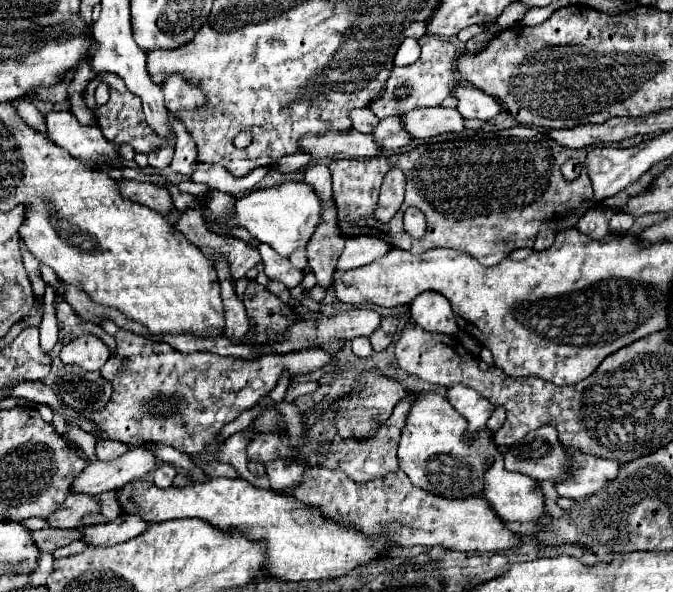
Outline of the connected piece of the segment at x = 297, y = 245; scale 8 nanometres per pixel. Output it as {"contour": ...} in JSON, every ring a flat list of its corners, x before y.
{"contour":[[289,182,267,190,255,190,251,194,237,198,235,210,237,210,237,216,233,224,247,228,255,240,269,244,277,254,287,258,295,250,305,248,307,242,311,240,313,232,321,222,323,202,309,184]]}

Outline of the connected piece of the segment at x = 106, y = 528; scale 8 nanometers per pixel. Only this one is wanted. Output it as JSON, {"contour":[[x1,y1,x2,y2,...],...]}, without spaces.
{"contour":[[123,514,115,522,83,526,81,532,83,540,87,540,93,546,111,546,141,536,149,526,151,524,147,524,147,520,143,520,137,514]]}

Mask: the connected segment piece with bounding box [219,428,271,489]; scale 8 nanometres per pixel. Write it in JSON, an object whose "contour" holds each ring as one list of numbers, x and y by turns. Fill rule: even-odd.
{"contour":[[247,428,245,432,237,432,237,434,233,434,231,438,227,438,225,444,223,444,223,448,219,450,219,460,233,464,235,470,237,470,237,474,239,474,241,478,251,482,254,486,271,489,266,474,256,477,249,471,249,468,247,468,245,446,247,446,247,442,249,442,251,432,253,432,253,428]]}

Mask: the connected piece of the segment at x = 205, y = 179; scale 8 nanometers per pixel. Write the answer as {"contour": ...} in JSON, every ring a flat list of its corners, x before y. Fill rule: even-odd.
{"contour":[[197,164,197,170,191,176,191,180,207,184,211,190,221,190,221,192,237,196,237,194,243,194,243,192,259,188,259,182,267,174,271,174,271,168,269,166,259,166,251,174,247,174,245,178,235,178,225,168,209,166,209,164]]}

